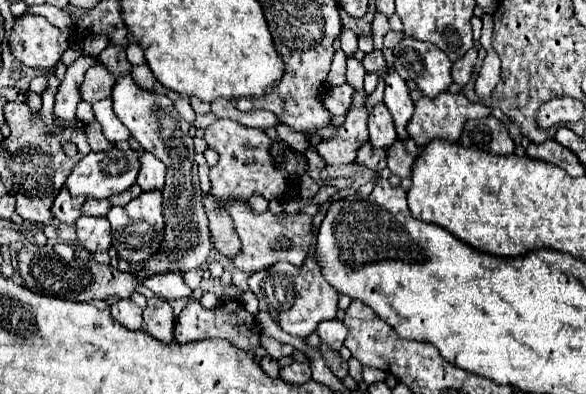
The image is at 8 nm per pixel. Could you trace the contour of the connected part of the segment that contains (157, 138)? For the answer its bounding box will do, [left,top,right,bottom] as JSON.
[111,76,211,280]

